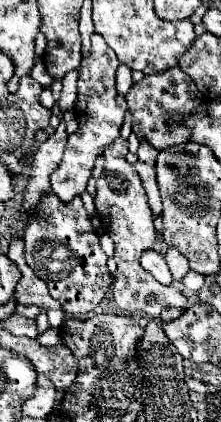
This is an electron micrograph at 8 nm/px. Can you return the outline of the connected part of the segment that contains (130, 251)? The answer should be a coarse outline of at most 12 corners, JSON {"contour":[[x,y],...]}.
{"contour":[[128,143],[108,147],[96,211],[116,243],[114,303],[160,317],[186,297],[140,267],[156,243]]}

